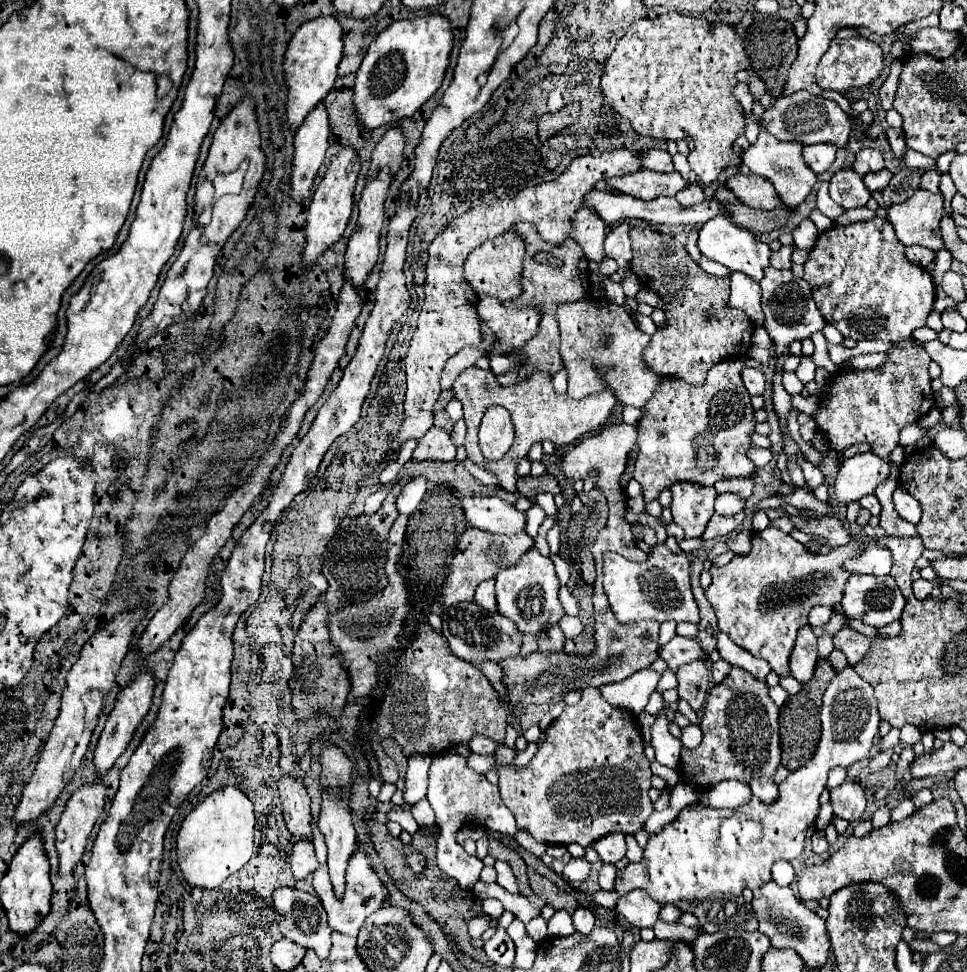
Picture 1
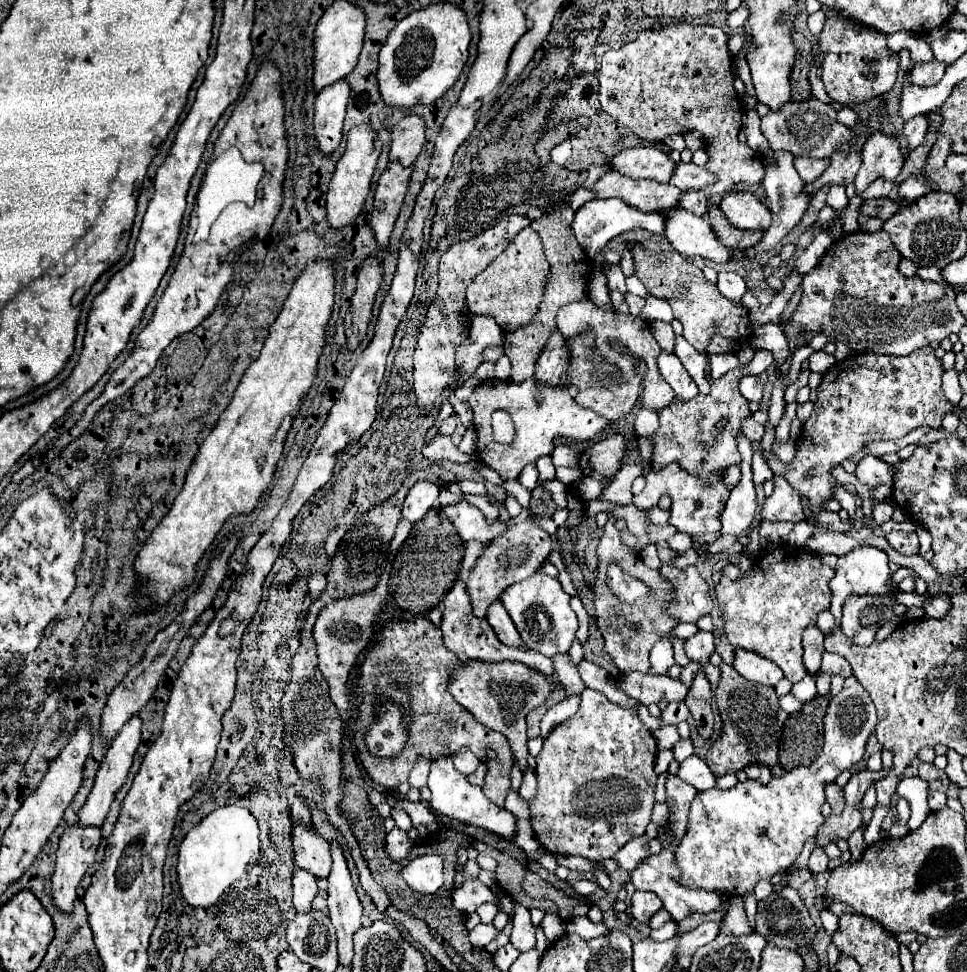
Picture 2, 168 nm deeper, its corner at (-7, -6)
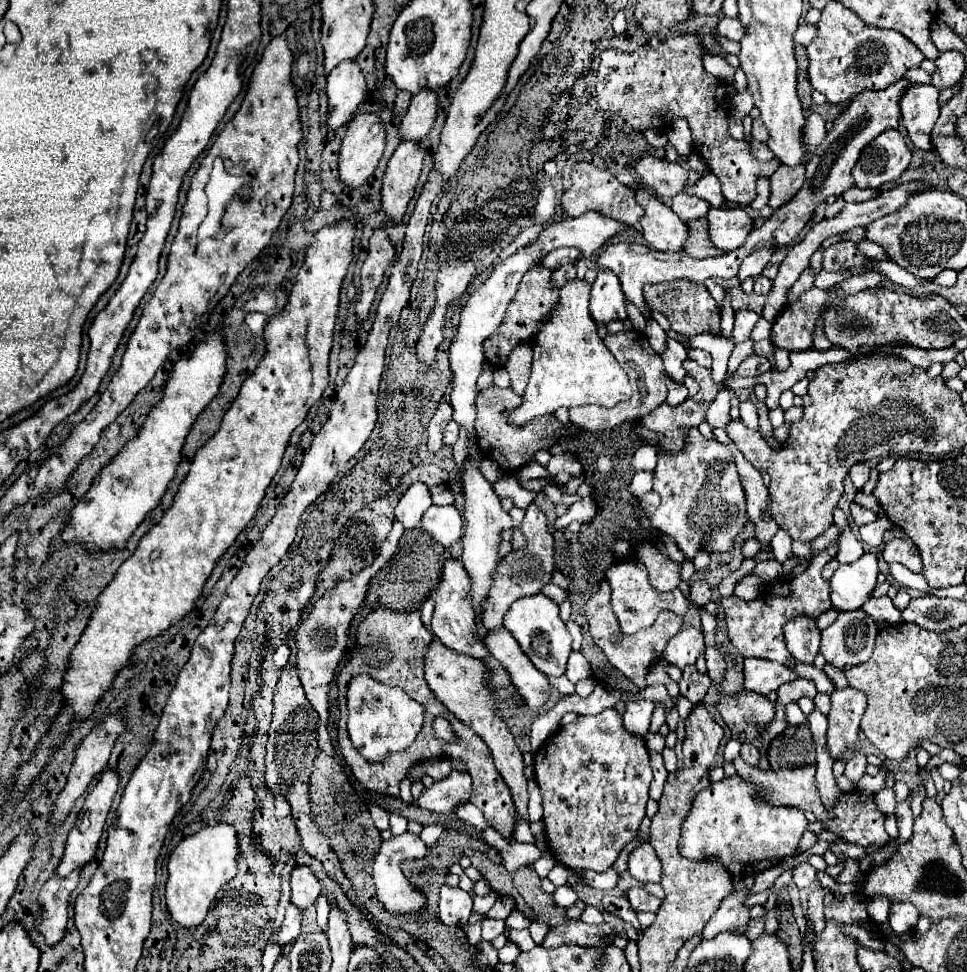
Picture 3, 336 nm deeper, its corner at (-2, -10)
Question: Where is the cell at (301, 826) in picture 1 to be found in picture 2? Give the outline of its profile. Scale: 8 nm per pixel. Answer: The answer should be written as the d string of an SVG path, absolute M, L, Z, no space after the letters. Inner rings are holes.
M293 823L291 841L295 849L295 865L311 871L315 877L327 877L331 871L331 849L311 825Z

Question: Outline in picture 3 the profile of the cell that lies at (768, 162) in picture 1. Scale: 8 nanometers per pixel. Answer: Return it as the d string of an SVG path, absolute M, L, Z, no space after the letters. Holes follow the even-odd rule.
M766 249L756 251L754 255L748 255L748 257L742 261L742 265L740 265L738 281L742 283L742 281L748 279L748 277L758 277L758 275L762 275L762 269L764 269L766 263L770 261L770 257L772 257L772 251L766 251Z

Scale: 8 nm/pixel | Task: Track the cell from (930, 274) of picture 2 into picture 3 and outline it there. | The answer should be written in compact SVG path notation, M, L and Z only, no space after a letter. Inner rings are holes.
M862 239L862 241L856 243L856 247L858 247L858 251L862 251L866 257L872 257L872 259L878 259L878 261L886 261L886 255L882 255L882 249L880 249L876 243L870 243L870 241Z

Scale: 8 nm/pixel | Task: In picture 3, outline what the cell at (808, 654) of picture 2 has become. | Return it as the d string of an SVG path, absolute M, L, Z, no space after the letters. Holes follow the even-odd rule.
M812 617L792 619L782 627L782 631L790 655L798 663L812 663L820 647L820 629L816 625L816 619Z

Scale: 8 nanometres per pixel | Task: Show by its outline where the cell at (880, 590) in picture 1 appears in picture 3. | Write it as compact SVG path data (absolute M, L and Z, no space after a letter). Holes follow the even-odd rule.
M864 611L838 613L838 619L822 631L820 655L840 671L860 665L870 659L876 633L874 619Z

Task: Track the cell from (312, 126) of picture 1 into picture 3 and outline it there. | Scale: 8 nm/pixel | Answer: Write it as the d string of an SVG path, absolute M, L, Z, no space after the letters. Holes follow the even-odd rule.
M342 61L328 73L328 127L346 125L366 97L366 79L356 61Z

